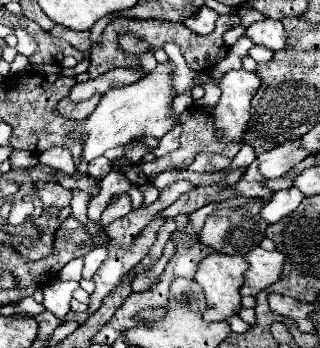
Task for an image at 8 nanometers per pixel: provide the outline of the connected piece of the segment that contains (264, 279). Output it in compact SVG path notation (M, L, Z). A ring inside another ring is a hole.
M261 246L253 248L247 256L249 270L245 272L245 282L241 286L243 296L255 296L257 292L265 290L269 284L277 282L285 256L281 256L279 250L263 250Z

